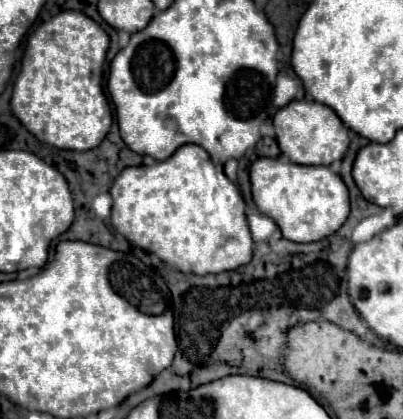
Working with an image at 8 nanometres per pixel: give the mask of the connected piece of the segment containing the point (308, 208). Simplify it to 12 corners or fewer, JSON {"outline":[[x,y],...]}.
{"outline":[[260,157],[256,207],[286,239],[330,237],[350,211],[330,167]]}

